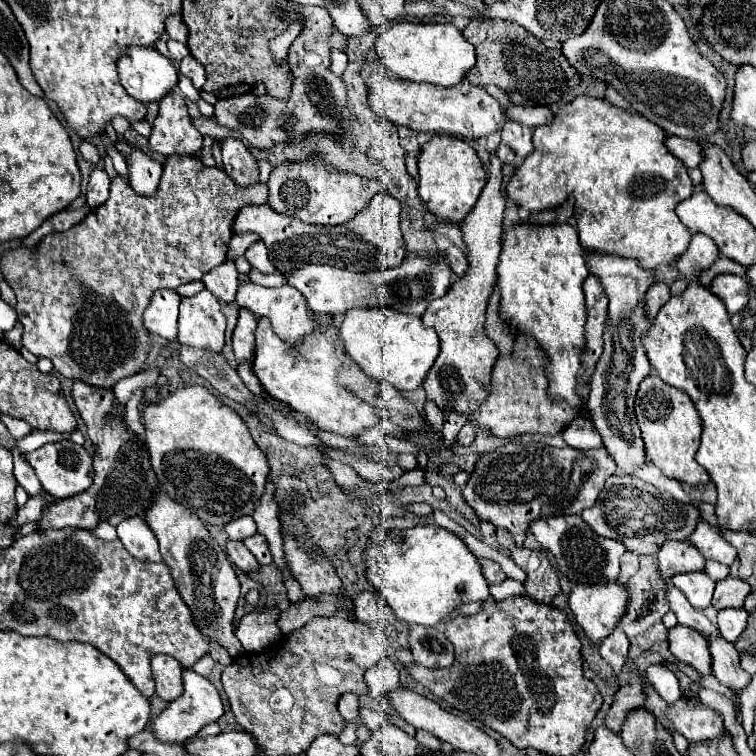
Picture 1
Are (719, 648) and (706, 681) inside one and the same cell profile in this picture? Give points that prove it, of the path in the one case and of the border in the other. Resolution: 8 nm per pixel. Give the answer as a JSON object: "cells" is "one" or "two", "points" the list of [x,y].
{"cells":"two","points":[[711,674],[713,674],[723,685],[733,689]]}

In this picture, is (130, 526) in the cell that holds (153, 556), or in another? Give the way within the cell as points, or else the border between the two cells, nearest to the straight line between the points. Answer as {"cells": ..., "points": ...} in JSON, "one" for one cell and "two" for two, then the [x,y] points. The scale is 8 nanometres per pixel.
{"cells":"one","points":[[151,553]]}

